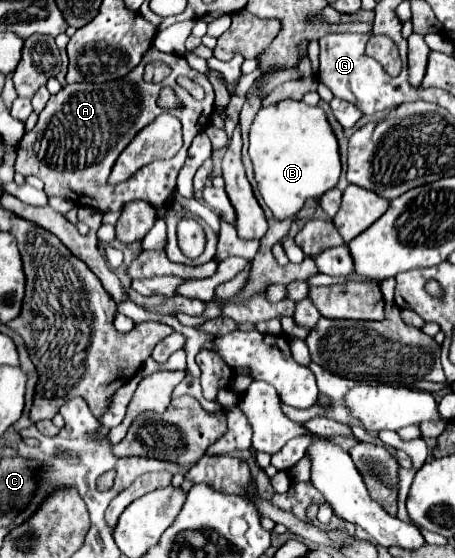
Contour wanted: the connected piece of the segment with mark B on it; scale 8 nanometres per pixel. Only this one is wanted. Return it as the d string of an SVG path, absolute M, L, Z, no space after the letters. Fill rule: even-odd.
M281 101L277 105L263 107L251 125L249 131L249 155L255 169L257 189L261 193L265 205L273 211L277 219L293 217L309 197L319 199L325 191L333 189L341 175L341 159L339 159L339 143L327 121L327 115L321 107L311 107L303 101Z

